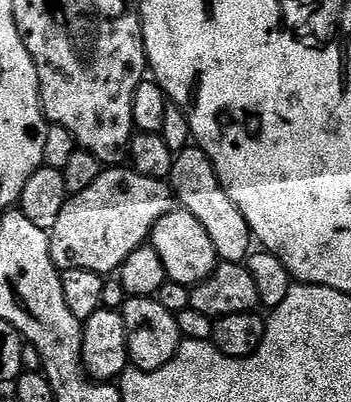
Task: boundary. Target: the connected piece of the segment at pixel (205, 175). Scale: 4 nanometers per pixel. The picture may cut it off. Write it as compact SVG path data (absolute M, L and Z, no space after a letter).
M194 145L178 152L173 161L171 189L175 193L178 206L182 210L193 213L197 221L205 228L205 233L213 241L213 249L224 263L243 263L253 250L253 236L245 217L241 217L241 209L229 201L229 193L221 185L217 173L213 169L213 161L200 147Z

